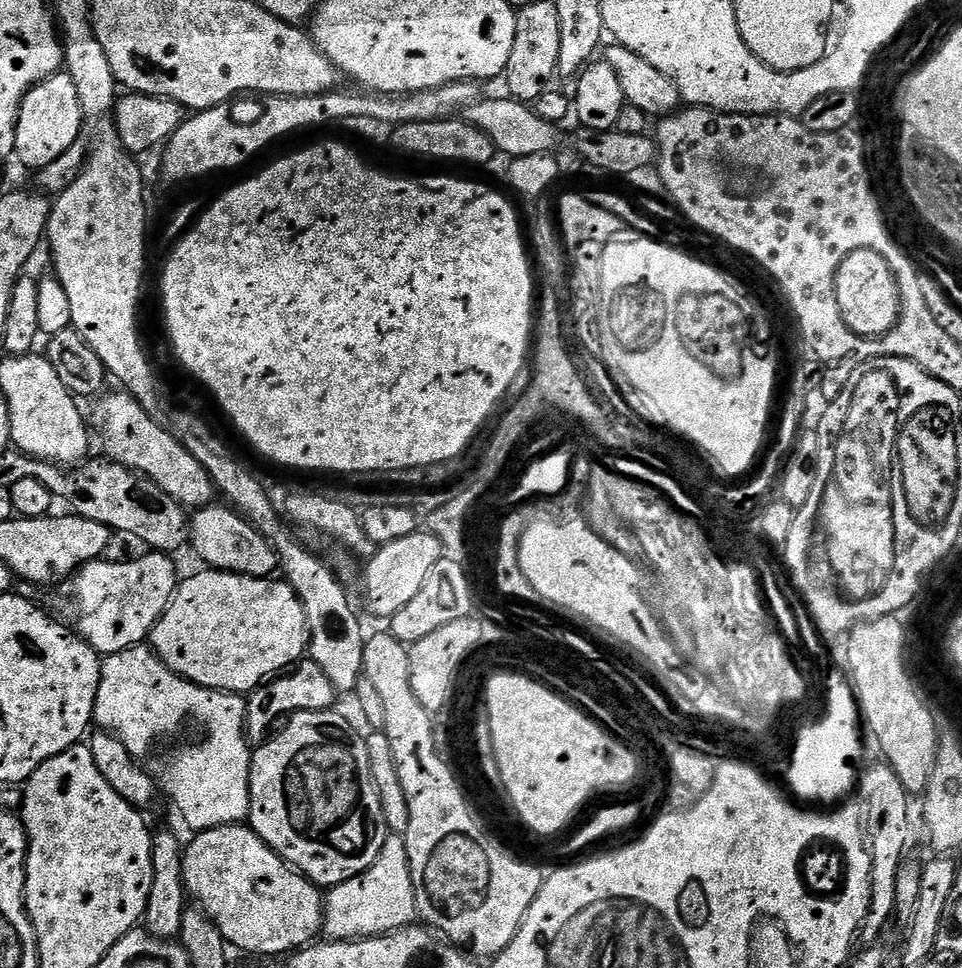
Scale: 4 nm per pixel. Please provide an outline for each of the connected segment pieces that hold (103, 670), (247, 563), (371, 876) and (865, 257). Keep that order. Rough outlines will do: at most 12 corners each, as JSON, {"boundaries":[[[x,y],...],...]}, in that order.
{"boundaries":[[[148,646],[103,657],[92,719],[143,758],[188,719],[164,768],[192,830],[244,824],[246,700]],[[231,507],[190,520],[190,548],[209,569],[268,578],[270,542]],[[389,835],[362,875],[325,897],[331,940],[418,918],[403,836]],[[856,250],[836,275],[844,324],[867,339],[900,316],[895,271]]]}

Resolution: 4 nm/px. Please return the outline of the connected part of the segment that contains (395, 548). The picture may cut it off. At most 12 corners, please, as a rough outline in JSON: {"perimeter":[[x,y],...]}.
{"perimeter":[[418,530],[379,545],[364,568],[364,596],[390,618],[442,559]]}

